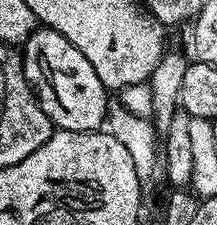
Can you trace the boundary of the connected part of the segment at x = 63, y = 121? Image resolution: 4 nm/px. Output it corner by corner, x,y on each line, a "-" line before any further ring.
39,26
21,44
23,73
33,89
37,107
51,119
56,129
64,132
97,132
107,117
108,89
103,87
97,70
61,34

